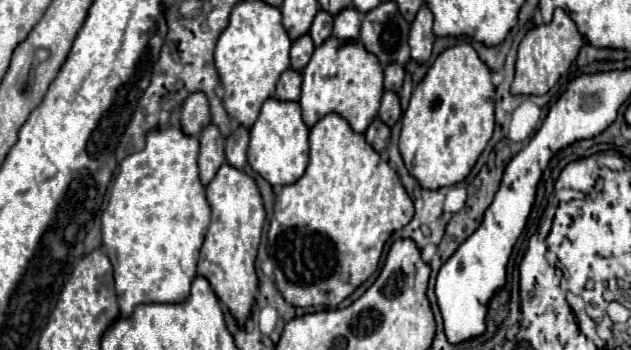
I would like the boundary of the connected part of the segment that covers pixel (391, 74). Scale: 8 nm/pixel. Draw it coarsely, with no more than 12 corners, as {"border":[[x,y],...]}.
{"border":[[385,66],[385,90],[399,92],[403,66]]}

